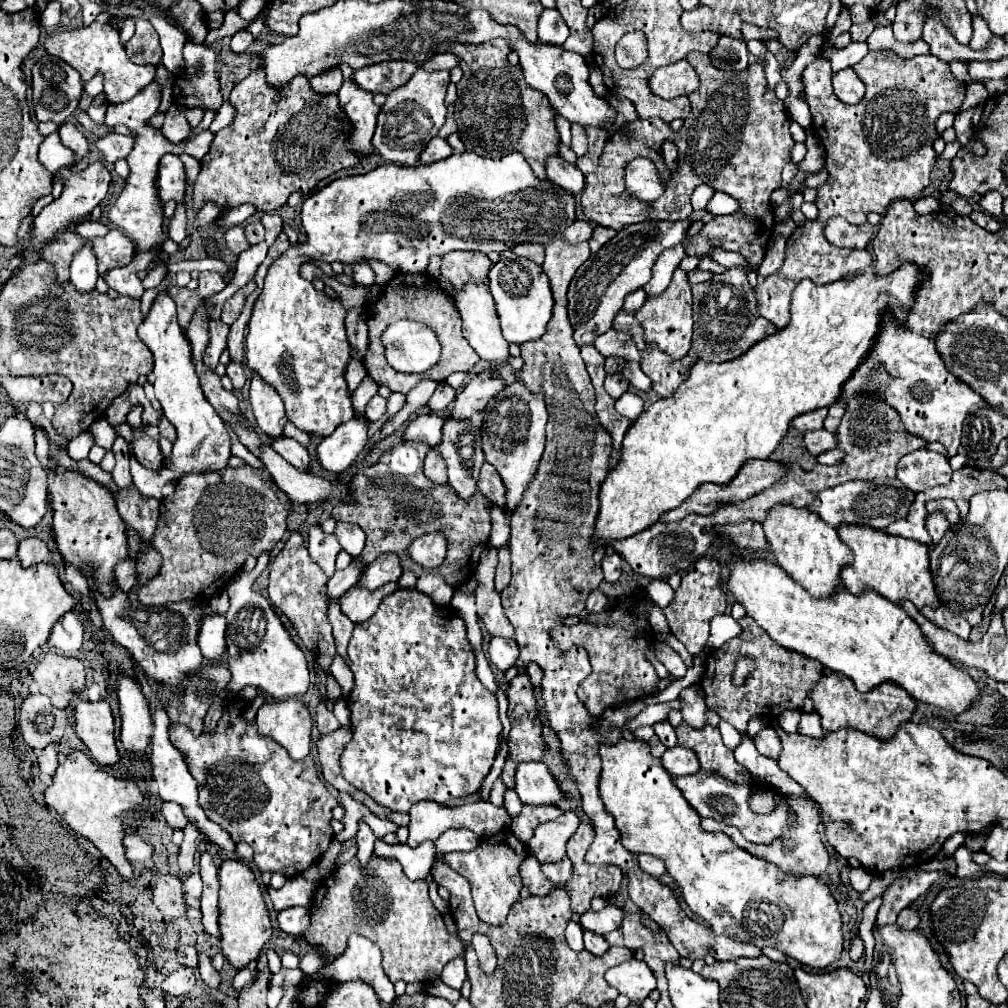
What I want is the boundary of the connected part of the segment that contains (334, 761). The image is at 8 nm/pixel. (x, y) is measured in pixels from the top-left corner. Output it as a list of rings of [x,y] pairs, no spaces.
[[[342,726],[336,732],[324,734],[318,740],[318,760],[322,766],[322,776],[328,784],[332,784],[338,792],[346,792],[350,794],[356,802],[364,802],[364,792],[354,788],[352,784],[348,784],[342,776],[342,768],[340,768],[340,756],[346,748],[346,744],[352,740],[352,730],[350,726]]]

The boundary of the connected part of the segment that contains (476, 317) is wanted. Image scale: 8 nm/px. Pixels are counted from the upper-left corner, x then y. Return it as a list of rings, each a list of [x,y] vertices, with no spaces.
[[[464,282],[460,290],[454,290],[454,304],[456,310],[460,312],[462,318],[462,334],[464,338],[470,342],[470,346],[476,350],[476,354],[482,360],[488,362],[500,362],[502,366],[496,368],[494,372],[502,372],[502,376],[506,376],[506,384],[516,380],[516,372],[504,364],[504,360],[508,358],[508,342],[504,340],[502,332],[500,332],[500,322],[498,322],[498,314],[494,308],[494,300],[488,292],[486,284],[474,284],[474,282]]]

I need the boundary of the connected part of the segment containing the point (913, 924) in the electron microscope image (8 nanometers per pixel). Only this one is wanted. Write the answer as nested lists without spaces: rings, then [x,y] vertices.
[[[906,908],[906,910],[902,910],[898,914],[898,926],[900,928],[914,930],[914,928],[918,928],[918,924],[920,924],[920,916],[918,916],[918,912],[914,908]]]

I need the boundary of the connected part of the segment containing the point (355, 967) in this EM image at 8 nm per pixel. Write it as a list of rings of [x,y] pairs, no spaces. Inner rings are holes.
[[[350,936],[348,948],[344,954],[340,954],[336,960],[332,960],[318,974],[304,976],[302,982],[308,982],[312,978],[332,978],[336,982],[362,980],[368,986],[372,986],[372,990],[376,992],[376,996],[382,1002],[392,1004],[396,998],[394,984],[390,982],[390,978],[384,976],[380,962],[382,962],[382,954],[372,942],[368,942],[362,936]]]

